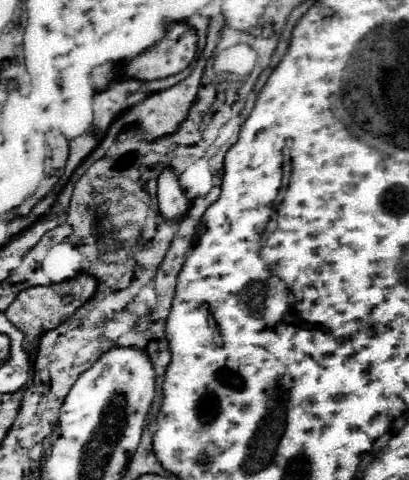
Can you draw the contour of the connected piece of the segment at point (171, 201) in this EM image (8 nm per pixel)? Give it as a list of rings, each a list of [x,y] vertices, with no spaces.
[[[166,170],[158,178],[158,206],[164,218],[174,220],[188,212],[190,200],[186,198],[184,190],[178,186],[178,178],[174,172]]]

